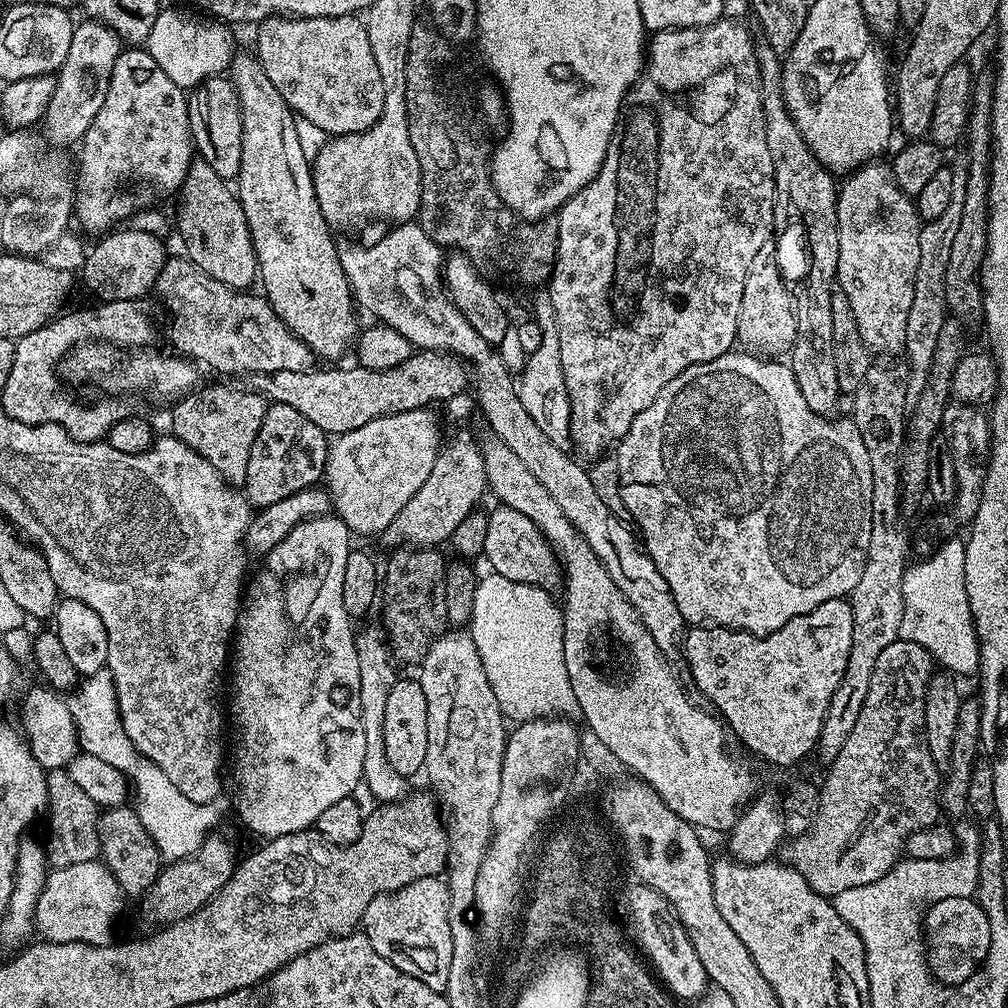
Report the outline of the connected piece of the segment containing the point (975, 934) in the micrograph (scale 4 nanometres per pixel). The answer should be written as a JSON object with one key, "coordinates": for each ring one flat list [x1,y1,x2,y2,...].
{"coordinates":[[946,898,929,904,923,916,923,934,928,967,942,984,966,982,990,950,990,922,979,903,972,898]]}

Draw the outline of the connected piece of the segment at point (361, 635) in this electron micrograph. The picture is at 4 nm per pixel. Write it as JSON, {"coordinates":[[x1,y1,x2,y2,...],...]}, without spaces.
{"coordinates":[[383,627,364,628,355,633,358,650,358,682,360,683,360,713,362,730,366,734,366,758,362,782,374,794,380,804,393,804,409,795,409,777,398,774,394,766,386,759,386,742,384,741,384,715,390,690,394,690,398,679,396,668,392,665,394,653,386,639]]}

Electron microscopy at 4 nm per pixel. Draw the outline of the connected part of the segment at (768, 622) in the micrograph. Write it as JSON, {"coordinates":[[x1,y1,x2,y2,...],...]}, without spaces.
{"coordinates":[[733,350,714,358,714,362,702,362,682,370,682,374,666,382,658,398,654,398,654,402,650,402,638,418,634,418,630,430,614,448,622,502,644,549,650,554,654,566,658,566,658,574,666,578,666,586,670,586,670,594,674,594,674,602,678,602,678,610,689,625,709,624,767,636,786,626,786,622,822,606,822,602,847,597,854,586,858,586,872,529,870,457,866,454,866,445,862,443,862,434,858,434,855,422,850,418,834,419,816,413,806,404,788,362,761,358,743,350]]}

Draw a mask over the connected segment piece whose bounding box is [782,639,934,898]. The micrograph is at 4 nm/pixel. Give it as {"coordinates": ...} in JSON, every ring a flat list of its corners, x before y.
{"coordinates":[[895,640,878,654,858,723,850,738,846,738,846,746,838,750,838,758,827,765,824,784,819,785,819,799,811,827,804,835,793,836,783,845,782,856,784,852,783,859,788,867,802,874,819,896,835,898,849,892,853,886,876,884,878,878,889,875,901,859,904,841,916,832,916,788,924,784,924,760,926,764,926,748,918,739,918,722,924,719,924,695,928,681,934,675,932,667,931,654,913,640]]}

